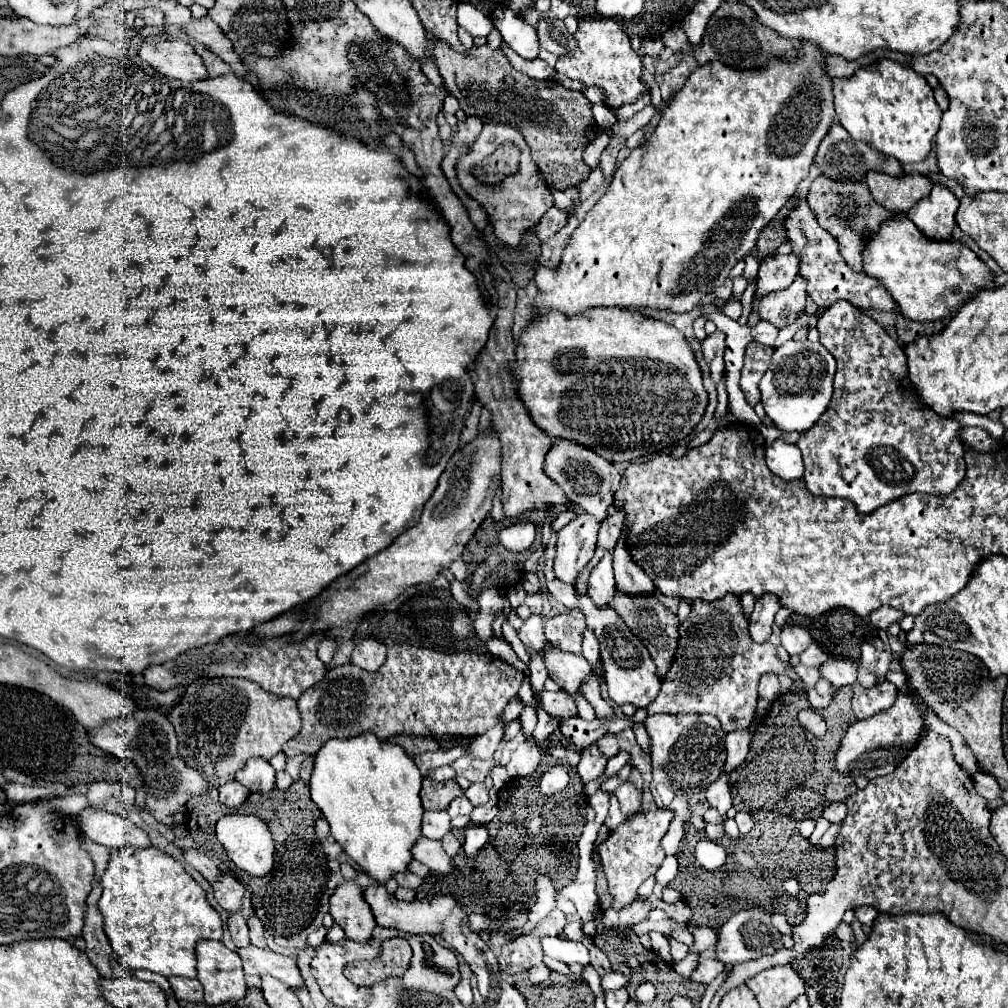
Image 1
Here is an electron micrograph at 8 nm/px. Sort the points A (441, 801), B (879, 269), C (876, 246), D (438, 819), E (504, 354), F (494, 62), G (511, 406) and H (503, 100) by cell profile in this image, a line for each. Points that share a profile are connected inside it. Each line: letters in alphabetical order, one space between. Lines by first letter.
A
B C
D
E G
F H

